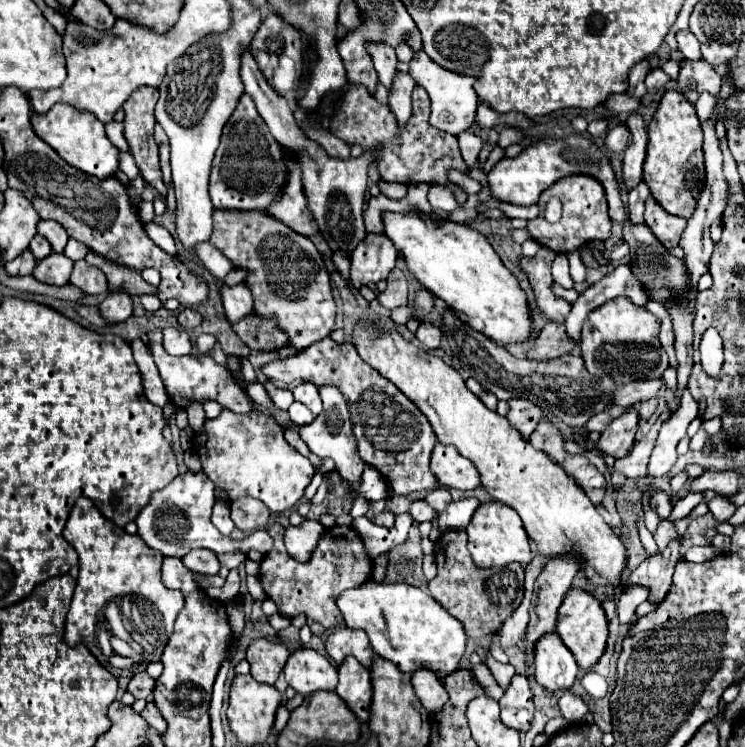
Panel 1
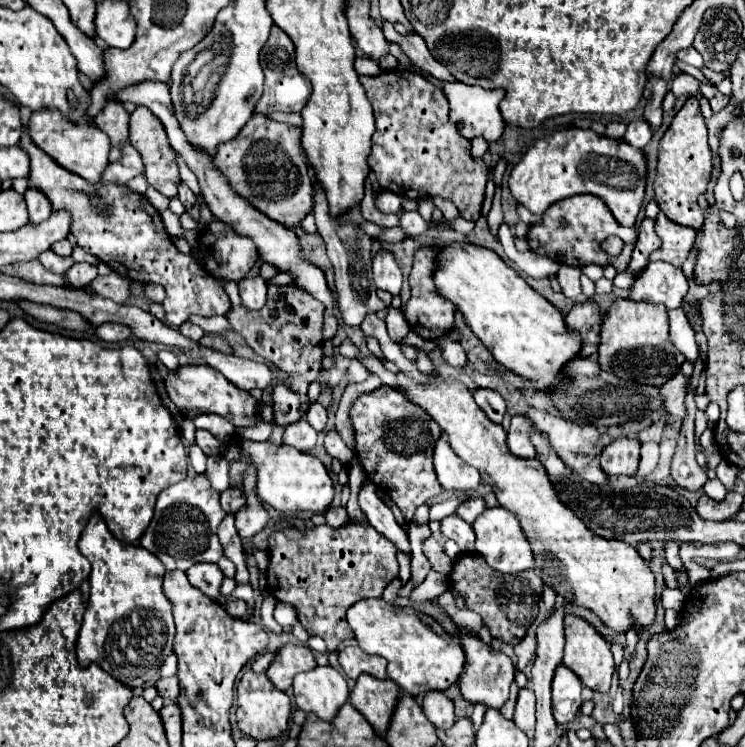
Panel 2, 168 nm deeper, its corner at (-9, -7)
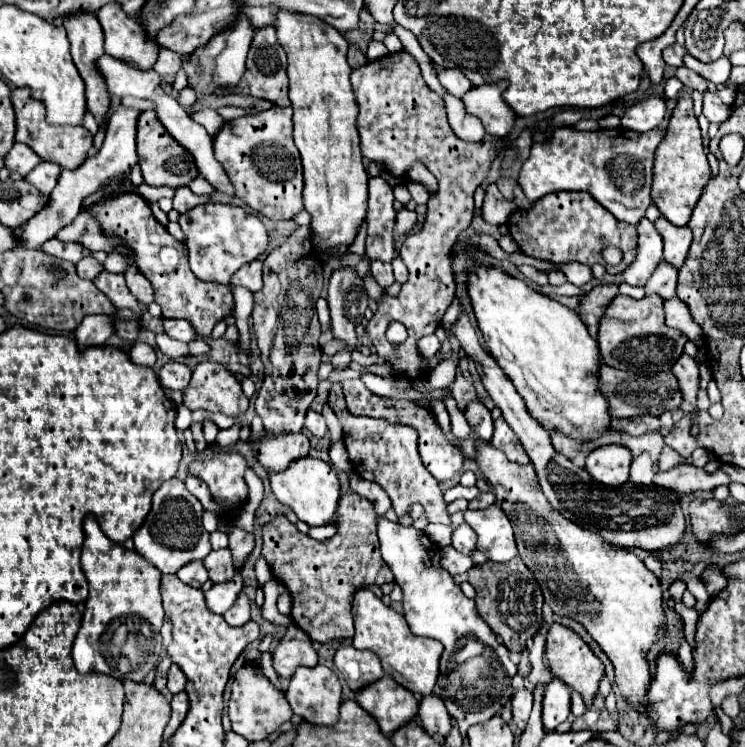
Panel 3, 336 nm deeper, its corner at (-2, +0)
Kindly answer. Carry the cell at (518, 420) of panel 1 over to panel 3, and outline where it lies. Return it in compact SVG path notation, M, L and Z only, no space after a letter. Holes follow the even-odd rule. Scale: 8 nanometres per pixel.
M504 419L494 421L494 435L492 435L490 443L496 449L500 449L510 461L516 461L516 463L528 463L530 461L522 443L516 439L516 433L508 427L508 423Z

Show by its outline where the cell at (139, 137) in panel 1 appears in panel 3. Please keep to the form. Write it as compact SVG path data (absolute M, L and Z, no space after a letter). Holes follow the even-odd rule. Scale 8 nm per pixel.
M142 111L138 119L138 133L136 133L136 145L138 145L138 165L142 169L142 177L152 187L182 187L188 185L194 177L198 177L196 165L192 157L186 155L186 151L168 135L168 131L162 127L162 123L156 119L154 111Z

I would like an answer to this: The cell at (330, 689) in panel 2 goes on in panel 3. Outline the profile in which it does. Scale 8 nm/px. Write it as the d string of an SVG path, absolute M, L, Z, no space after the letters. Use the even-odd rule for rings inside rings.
M326 665L316 667L298 667L296 673L290 679L290 685L286 689L286 699L296 715L300 715L304 721L314 725L334 725L338 721L338 707L342 703L342 687L332 669Z

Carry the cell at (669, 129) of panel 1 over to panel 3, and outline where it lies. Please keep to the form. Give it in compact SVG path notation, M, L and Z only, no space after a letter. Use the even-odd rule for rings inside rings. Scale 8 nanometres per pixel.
M682 91L678 103L672 111L666 135L656 149L654 159L654 181L652 181L652 201L660 209L660 213L674 225L688 225L692 209L702 195L704 185L710 179L710 165L702 147L700 127L696 115L692 111L690 93Z

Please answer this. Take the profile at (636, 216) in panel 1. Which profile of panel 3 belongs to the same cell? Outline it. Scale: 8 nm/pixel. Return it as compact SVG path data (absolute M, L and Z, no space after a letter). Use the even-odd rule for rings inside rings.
M646 217L638 223L638 245L636 245L636 259L624 273L620 275L606 275L602 281L604 283L628 283L636 287L644 287L644 283L650 279L652 271L662 259L662 239L660 233L656 231L654 223L648 221Z

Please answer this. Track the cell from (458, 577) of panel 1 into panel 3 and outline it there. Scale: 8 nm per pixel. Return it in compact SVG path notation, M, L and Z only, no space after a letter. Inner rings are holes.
M516 557L510 563L486 561L484 565L474 565L468 571L468 583L476 589L474 601L480 617L502 639L502 643L510 651L520 653L522 649L526 649L530 639L542 625L542 591L524 561Z

